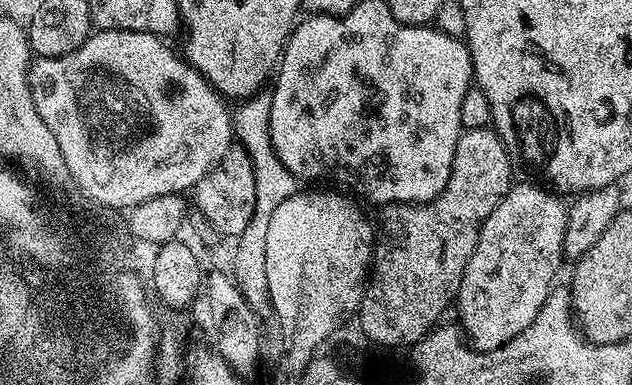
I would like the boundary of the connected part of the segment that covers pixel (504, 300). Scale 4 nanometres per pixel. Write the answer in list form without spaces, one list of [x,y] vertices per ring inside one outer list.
[[[510,184],[495,211],[491,211],[491,215],[487,215],[481,224],[477,246],[471,259],[467,259],[457,292],[455,310],[461,316],[460,328],[472,348],[482,353],[503,347],[515,339],[515,335],[527,331],[527,327],[535,323],[535,315],[539,315],[543,303],[547,303],[549,293],[555,287],[553,276],[560,271],[561,261],[565,257],[565,232],[569,218],[566,202],[561,202],[556,192],[548,193],[537,185],[517,184]]]

